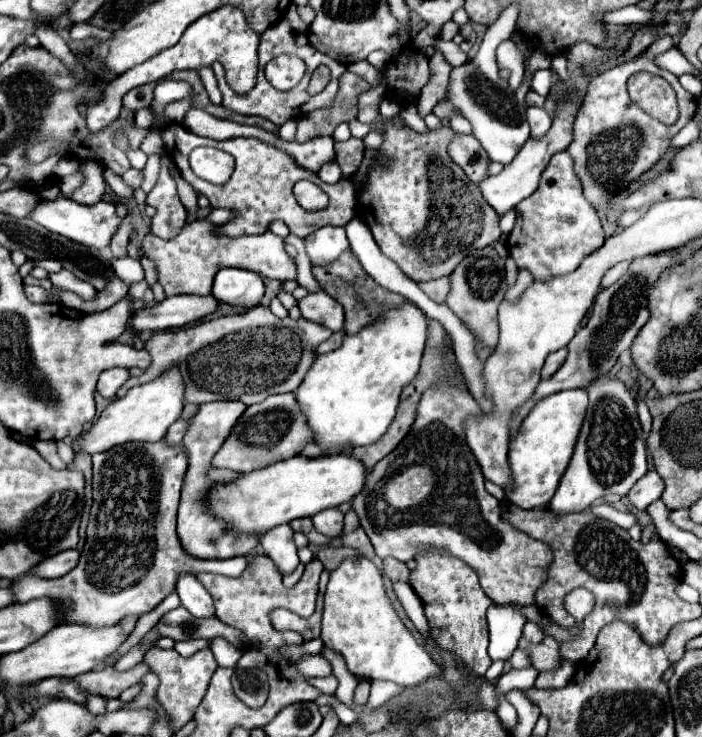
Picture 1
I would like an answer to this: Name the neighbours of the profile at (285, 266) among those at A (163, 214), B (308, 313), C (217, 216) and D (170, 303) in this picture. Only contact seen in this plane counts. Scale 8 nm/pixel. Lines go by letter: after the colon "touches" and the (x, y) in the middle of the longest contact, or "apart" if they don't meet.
A: touches (171, 237)
B: apart
C: touches (212, 221)
D: touches (189, 293)

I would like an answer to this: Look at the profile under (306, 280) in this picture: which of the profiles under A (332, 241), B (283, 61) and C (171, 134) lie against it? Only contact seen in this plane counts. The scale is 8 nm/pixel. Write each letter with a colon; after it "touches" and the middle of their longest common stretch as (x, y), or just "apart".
A: touches (306, 253)
B: apart
C: touches (297, 235)

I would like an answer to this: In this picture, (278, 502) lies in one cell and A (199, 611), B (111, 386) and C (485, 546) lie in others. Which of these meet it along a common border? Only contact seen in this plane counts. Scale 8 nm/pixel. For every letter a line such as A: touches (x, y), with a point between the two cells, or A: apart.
A: apart
B: apart
C: touches (363, 487)

